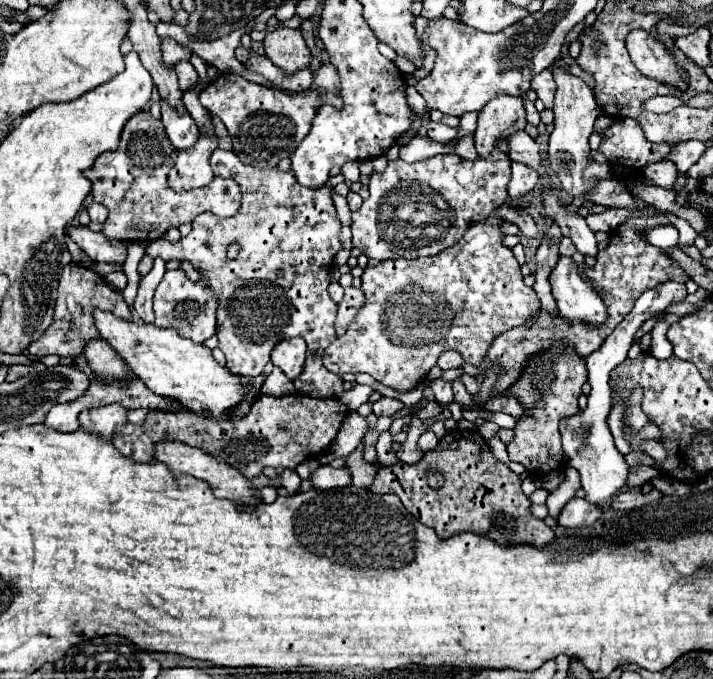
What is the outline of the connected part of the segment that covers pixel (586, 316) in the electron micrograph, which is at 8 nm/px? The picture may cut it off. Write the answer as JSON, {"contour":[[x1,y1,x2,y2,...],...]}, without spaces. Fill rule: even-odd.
{"contour":[[559,258,557,266,551,270,549,282,553,286,553,298,561,318,579,320,593,328,603,326,607,320,607,308,599,294,583,282,571,258]]}

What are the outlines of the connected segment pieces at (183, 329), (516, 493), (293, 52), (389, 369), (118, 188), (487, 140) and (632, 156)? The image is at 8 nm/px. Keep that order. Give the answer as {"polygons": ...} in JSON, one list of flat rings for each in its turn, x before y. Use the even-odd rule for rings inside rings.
{"polygons":[[[181,268,167,270,163,280,159,282,153,298,155,310,155,326,171,326,179,336,193,340,195,344,203,344,209,336,215,334,215,310,217,300,215,294,209,290,205,278,199,282,191,282]],[[477,430,447,432,437,448,427,452,413,466,399,462,391,468,379,468,371,490,375,494,397,494,403,506,417,516,421,524,431,526,441,540,461,532,475,532,499,546,533,544,535,548,543,548,555,538,553,530,543,520,533,518,529,510,531,502,521,490,519,476,491,454],[431,472,443,474,441,488,429,486,427,478]],[[281,26,273,32,267,32,263,48,265,56,285,72,295,72,311,64,311,52,299,28]],[[491,214,483,222,469,224,467,232,455,246,435,256,413,260,383,260,373,268,365,268,361,276,365,306,361,308,349,330,327,346,323,354,323,366,339,376,345,372,367,372,377,382,401,392,411,390,413,386,423,382,429,370,435,366,439,354,445,350,457,350,465,362,479,366,479,362,487,354,487,346,495,336,531,322,541,306,535,290,525,286,519,262,515,260,513,252,503,246,503,222,503,218]],[[141,110,125,124,119,148,101,154,85,172,93,184,91,194,95,202,107,206,109,210,102,229,107,238,151,242,163,238,169,228,189,224,205,212,213,212,217,216,237,214,241,206,241,194,235,180,223,180,215,176,205,188,173,192,167,186,167,174,175,164,175,156,177,150,171,146,161,120,155,120,147,110]],[[499,94,481,112,475,130,475,148,479,156,487,156,499,138,507,138,515,130,523,130,525,108,521,96]],[[621,118,607,128,599,150,607,156,609,162,619,160,631,168,641,170,651,162,663,160,671,150,671,146,673,144,667,144,667,142,661,142,661,144,649,142,643,136,639,122,635,122,633,118]]]}

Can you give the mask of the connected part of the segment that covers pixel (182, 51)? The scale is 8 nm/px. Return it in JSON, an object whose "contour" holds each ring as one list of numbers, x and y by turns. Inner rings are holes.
{"contour":[[169,36,161,38,161,58,167,68,173,68,179,60,189,60,191,56,193,56,193,52,187,46,181,46,179,42,175,42]]}

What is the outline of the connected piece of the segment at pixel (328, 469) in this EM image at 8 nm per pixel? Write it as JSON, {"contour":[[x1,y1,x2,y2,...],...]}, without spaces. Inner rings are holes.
{"contour":[[319,466,311,474,311,482,317,490,331,490,331,488,343,488,351,484,351,472,345,468,333,468,333,466]]}

